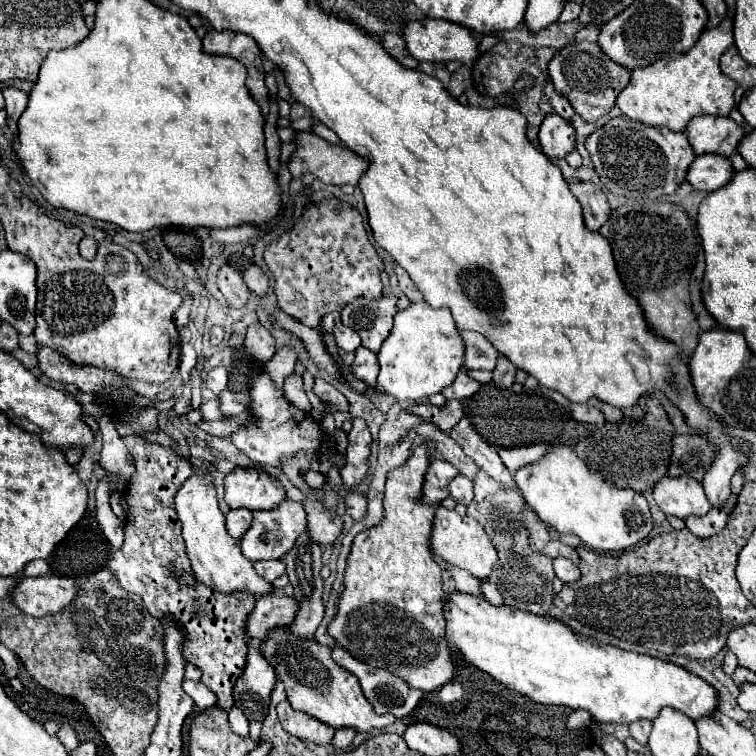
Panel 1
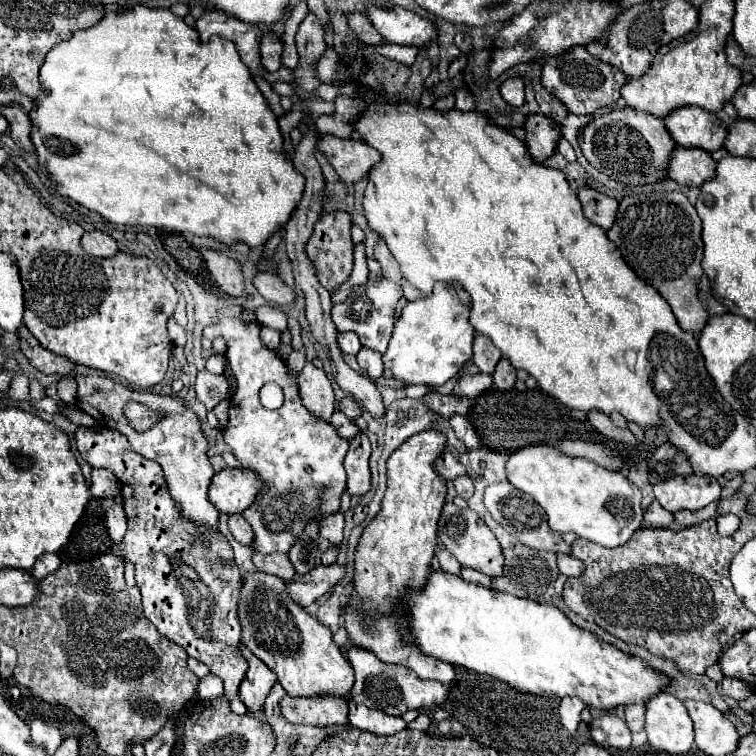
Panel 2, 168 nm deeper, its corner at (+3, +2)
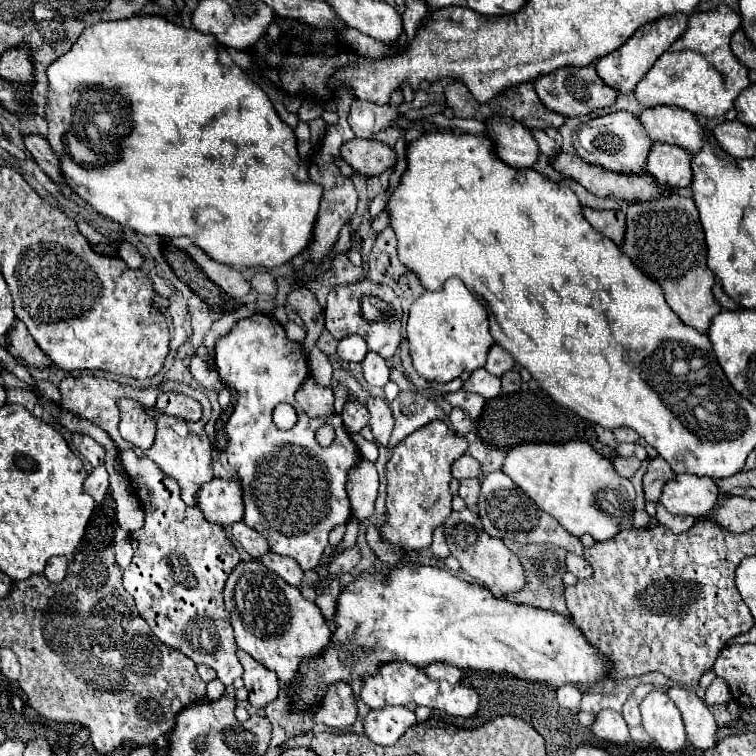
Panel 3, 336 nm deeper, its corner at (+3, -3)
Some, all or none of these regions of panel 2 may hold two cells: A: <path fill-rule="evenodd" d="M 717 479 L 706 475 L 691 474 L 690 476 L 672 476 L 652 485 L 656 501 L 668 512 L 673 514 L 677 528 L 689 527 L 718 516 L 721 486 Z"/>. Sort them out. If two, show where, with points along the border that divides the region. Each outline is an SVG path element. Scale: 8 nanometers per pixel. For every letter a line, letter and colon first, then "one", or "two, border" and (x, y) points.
A: two, border (718, 501), (713, 501), (694, 510), (677, 509), (671, 512)

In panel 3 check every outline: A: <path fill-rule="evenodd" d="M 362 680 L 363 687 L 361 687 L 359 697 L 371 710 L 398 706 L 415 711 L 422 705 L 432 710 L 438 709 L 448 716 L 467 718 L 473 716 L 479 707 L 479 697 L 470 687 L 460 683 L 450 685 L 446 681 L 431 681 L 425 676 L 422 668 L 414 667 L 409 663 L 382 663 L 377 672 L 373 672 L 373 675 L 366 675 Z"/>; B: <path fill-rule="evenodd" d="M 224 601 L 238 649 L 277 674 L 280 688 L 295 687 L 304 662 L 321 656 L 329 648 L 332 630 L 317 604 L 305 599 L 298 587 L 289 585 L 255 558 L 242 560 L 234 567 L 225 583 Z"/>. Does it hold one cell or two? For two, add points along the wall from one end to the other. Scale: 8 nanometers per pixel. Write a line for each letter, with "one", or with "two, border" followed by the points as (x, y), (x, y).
A: one
B: one

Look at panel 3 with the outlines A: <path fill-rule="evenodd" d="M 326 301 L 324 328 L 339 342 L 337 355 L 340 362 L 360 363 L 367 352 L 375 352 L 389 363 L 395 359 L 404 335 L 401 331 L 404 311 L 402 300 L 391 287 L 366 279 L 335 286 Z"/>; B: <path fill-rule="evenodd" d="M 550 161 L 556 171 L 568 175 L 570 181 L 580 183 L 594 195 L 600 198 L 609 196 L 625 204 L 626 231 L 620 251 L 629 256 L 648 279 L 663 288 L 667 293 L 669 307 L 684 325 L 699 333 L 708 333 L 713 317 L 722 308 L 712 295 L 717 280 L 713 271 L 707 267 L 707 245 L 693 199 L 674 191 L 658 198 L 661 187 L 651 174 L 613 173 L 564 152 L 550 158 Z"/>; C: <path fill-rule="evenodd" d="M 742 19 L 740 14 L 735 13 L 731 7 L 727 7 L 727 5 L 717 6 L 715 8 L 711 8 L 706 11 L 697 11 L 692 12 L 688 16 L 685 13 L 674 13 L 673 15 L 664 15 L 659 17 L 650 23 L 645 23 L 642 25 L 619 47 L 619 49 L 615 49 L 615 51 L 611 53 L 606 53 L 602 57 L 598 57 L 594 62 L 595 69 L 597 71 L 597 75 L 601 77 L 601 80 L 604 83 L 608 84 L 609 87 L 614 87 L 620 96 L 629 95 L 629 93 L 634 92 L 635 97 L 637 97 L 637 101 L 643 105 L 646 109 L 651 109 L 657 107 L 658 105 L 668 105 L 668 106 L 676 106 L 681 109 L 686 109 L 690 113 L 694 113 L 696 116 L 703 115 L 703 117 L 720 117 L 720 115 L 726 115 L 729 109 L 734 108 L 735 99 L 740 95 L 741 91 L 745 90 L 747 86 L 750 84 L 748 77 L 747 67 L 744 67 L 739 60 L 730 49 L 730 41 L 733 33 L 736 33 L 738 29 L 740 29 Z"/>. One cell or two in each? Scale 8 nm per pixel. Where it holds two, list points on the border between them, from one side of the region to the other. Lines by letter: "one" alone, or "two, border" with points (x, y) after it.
A: two, border (338, 341), (344, 336), (355, 333), (364, 341), (369, 351)
B: two, border (656, 197), (644, 201), (634, 200), (625, 205)
C: two, border (688, 15), (686, 29), (656, 59), (634, 87), (634, 91)

